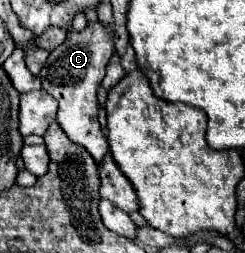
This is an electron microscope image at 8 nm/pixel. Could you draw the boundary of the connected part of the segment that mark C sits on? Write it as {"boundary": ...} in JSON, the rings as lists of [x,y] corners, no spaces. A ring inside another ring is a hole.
{"boundary":[[[100,20],[86,24],[82,32],[68,30],[66,40],[56,46],[50,56],[44,62],[44,68],[40,70],[42,88],[52,94],[60,106],[56,122],[62,126],[66,136],[84,146],[96,162],[102,160],[104,152],[108,152],[108,140],[98,124],[98,88],[102,84],[102,78],[106,76],[106,66],[114,54],[114,30],[110,24],[104,24]]]}

